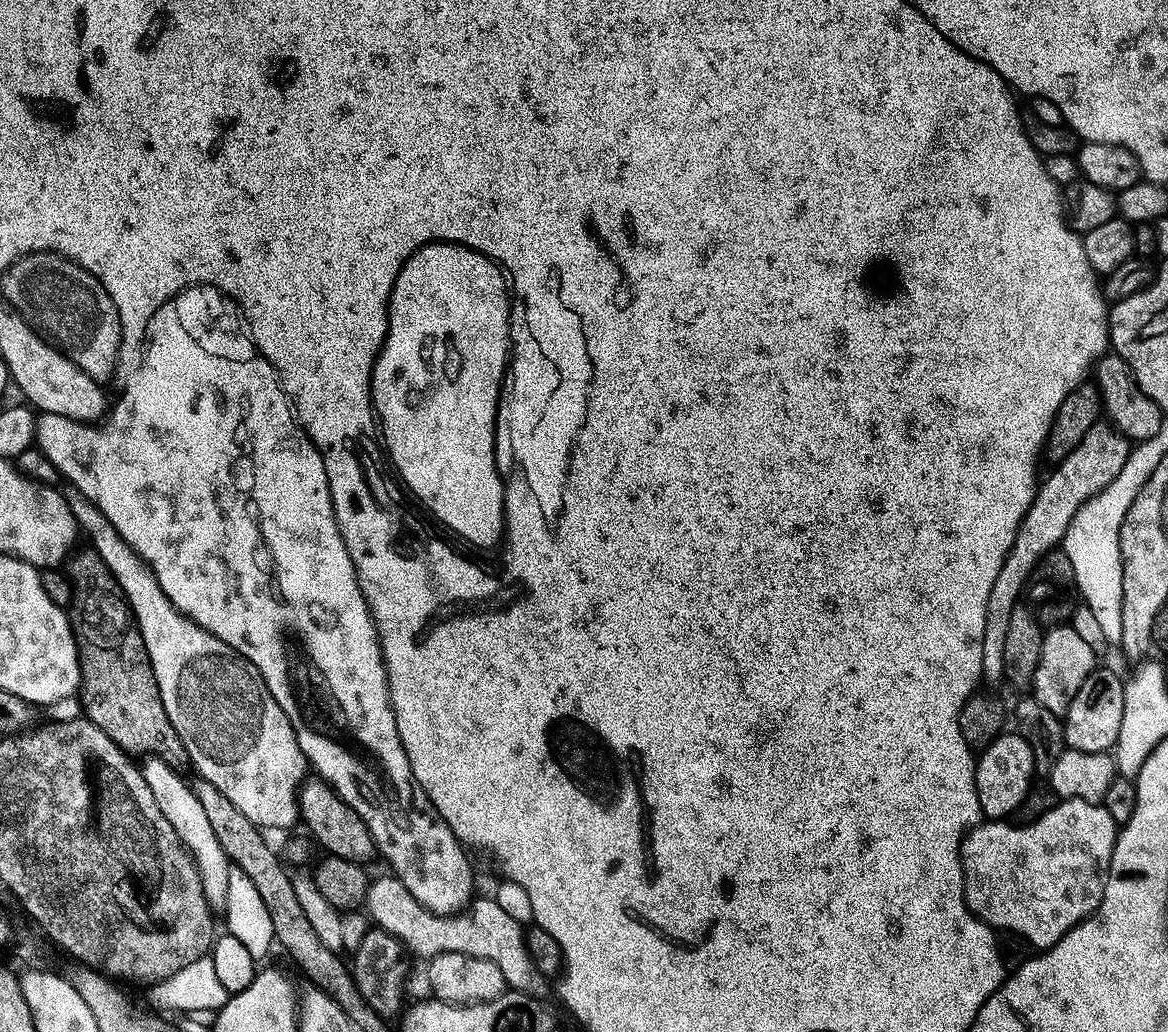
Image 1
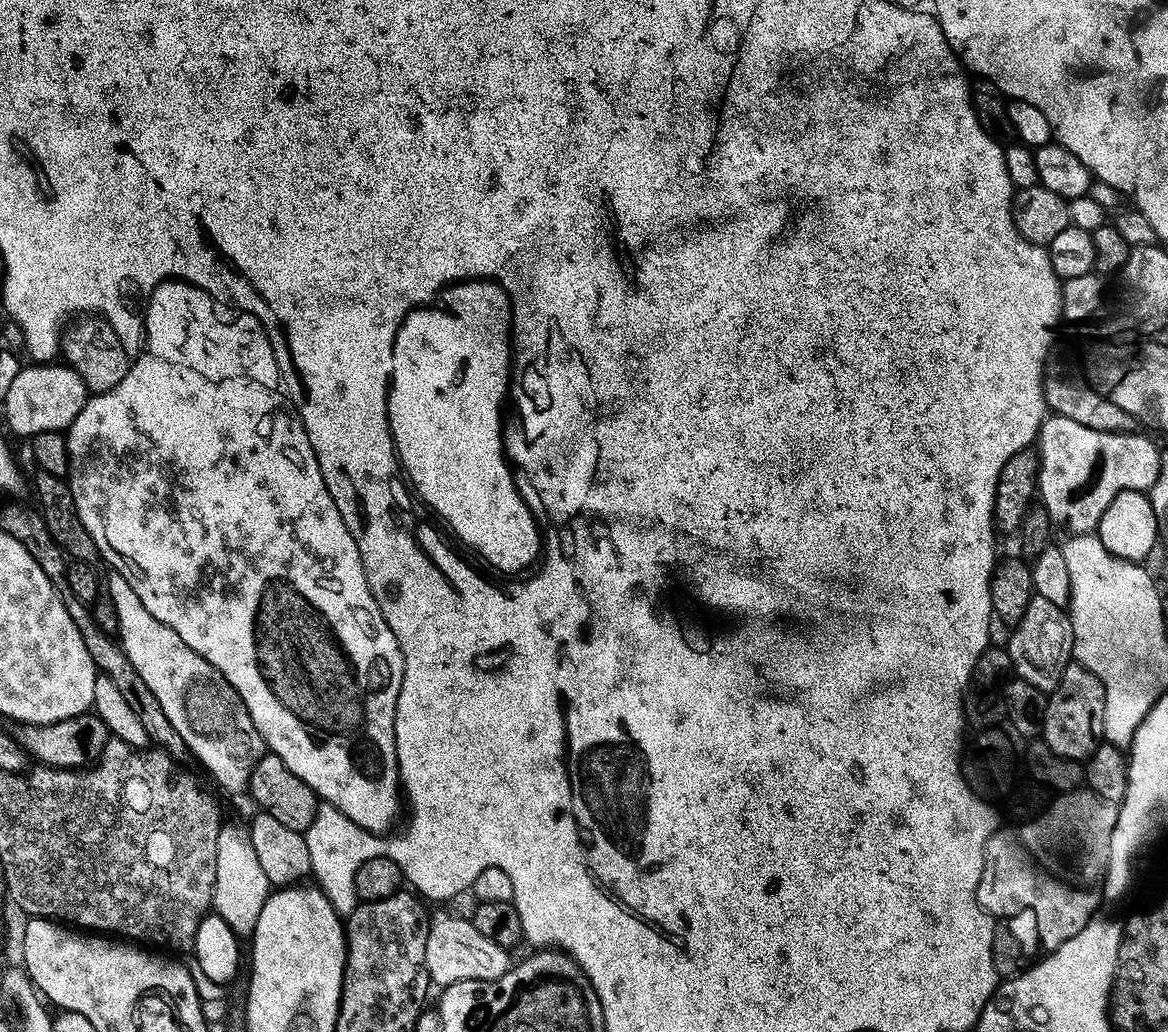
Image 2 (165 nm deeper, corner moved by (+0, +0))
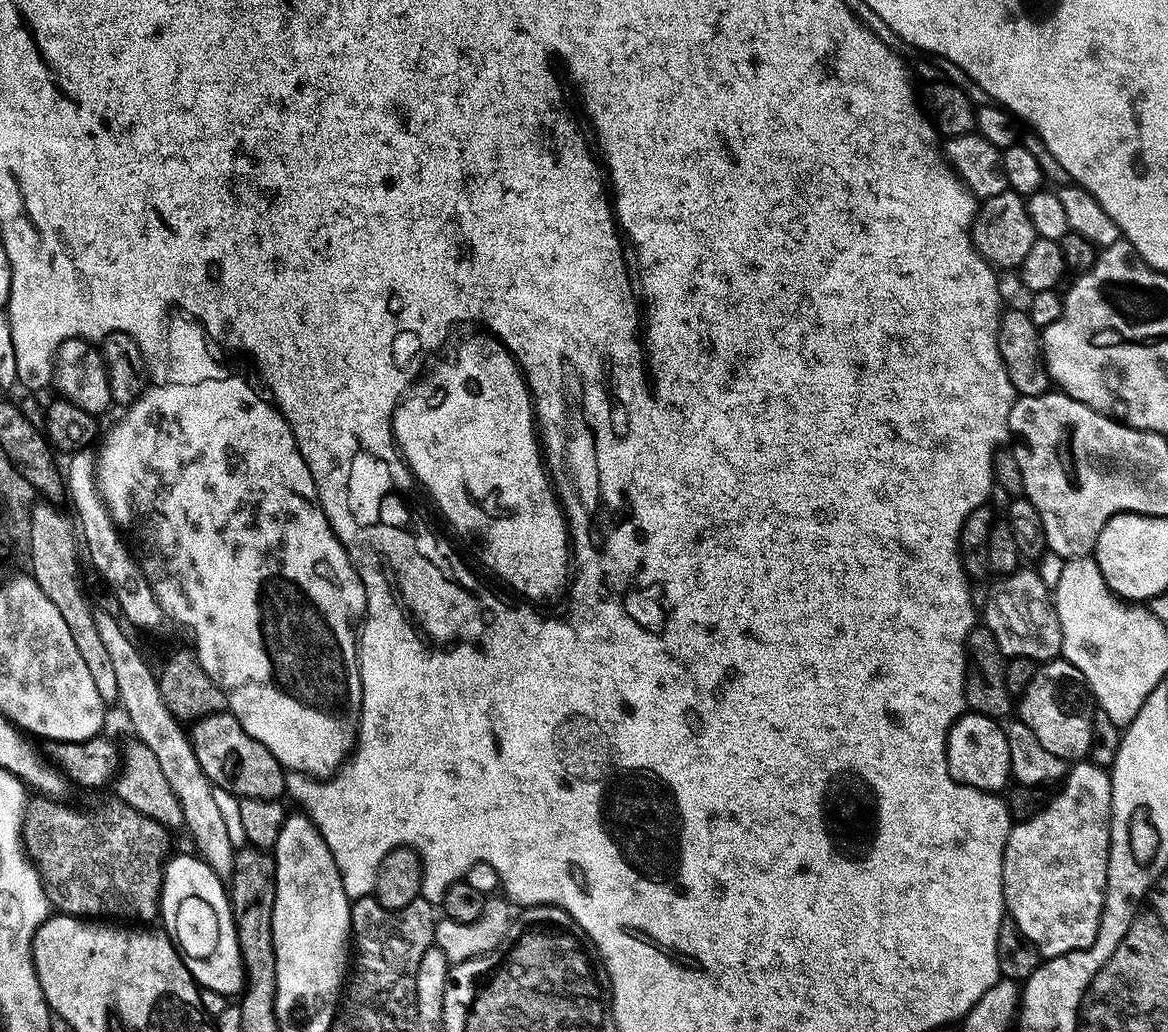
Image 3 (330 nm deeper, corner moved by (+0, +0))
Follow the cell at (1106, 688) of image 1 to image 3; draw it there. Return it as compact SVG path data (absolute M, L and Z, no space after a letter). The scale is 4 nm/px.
M1063 658L1043 661L1030 686L1018 696L1018 719L1034 730L1034 738L1038 738L1050 754L1058 754L1065 762L1080 762L1087 757L1093 711L1092 692L1082 670Z

